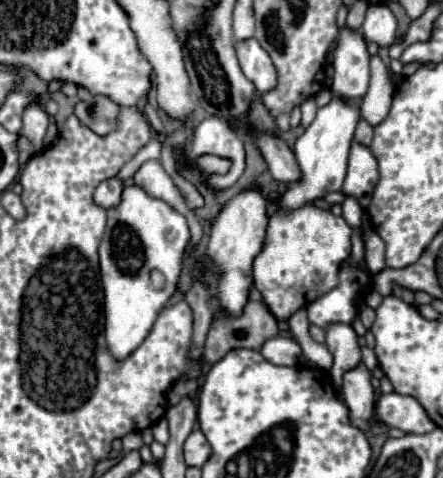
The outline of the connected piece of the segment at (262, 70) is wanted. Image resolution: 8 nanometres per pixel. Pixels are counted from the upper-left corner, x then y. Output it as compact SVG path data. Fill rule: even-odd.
M249 38L235 46L243 74L255 84L259 94L265 94L277 86L277 70L269 54L259 46L257 40Z

